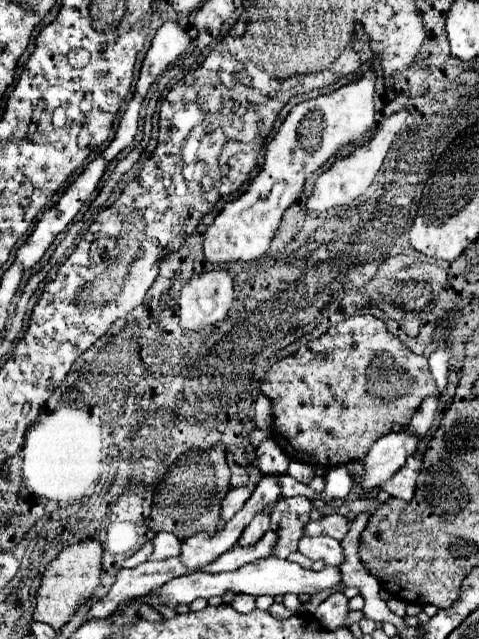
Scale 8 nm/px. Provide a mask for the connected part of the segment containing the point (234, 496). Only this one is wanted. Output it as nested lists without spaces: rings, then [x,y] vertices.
[[[242,486],[242,488],[230,488],[224,502],[222,502],[222,516],[226,520],[230,520],[242,506],[244,502],[250,498],[252,490],[248,486]]]

